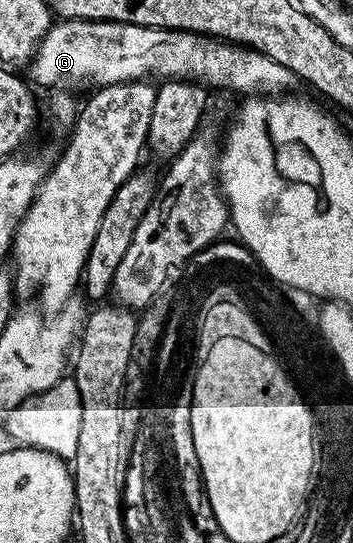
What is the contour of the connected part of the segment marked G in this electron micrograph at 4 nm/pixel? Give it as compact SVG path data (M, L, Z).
M86 19L54 22L37 47L37 54L29 60L28 71L28 78L34 84L37 82L48 89L100 89L152 77L157 81L198 79L209 89L230 87L233 91L249 91L245 93L285 93L295 83L291 69L279 65L279 61L271 61L271 57L261 51L197 35L193 31L167 31L164 27Z

